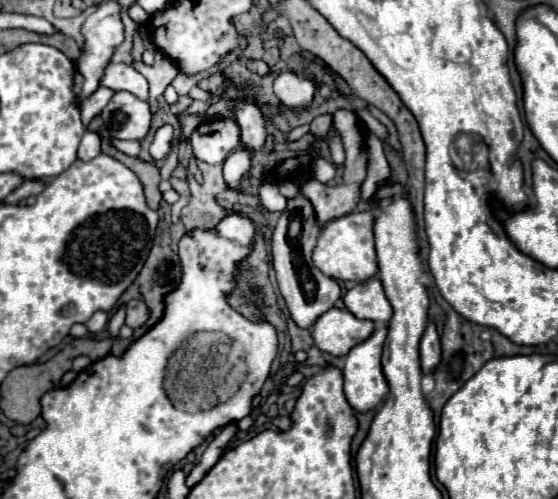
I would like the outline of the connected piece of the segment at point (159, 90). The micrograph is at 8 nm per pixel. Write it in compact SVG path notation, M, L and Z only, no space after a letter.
M156 53L154 55L154 63L152 65L144 65L144 63L132 63L150 83L150 99L148 103L152 111L152 124L155 121L158 111L158 103L156 97L164 93L164 89L174 81L174 77L180 73L180 67L176 65L176 61L172 61L170 57L164 57L164 53Z

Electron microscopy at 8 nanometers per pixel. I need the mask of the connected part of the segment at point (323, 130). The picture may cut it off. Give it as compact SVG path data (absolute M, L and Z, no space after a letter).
M326 113L326 115L320 115L320 117L316 117L316 119L310 123L310 129L308 129L308 133L316 135L316 137L318 137L318 141L322 141L322 139L324 139L324 135L328 133L328 129L330 129L330 123L332 123L332 119L330 119L330 113Z

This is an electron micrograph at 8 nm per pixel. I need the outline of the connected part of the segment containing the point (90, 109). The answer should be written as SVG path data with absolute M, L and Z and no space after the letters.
M100 87L94 95L90 95L84 103L80 104L81 119L85 126L88 126L96 113L102 111L102 107L112 99L114 91L108 87Z

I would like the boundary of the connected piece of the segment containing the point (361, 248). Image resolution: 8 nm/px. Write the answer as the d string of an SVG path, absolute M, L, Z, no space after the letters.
M362 211L362 213L348 213L336 221L330 221L324 225L318 243L312 251L314 265L332 279L342 281L366 281L372 279L378 271L376 251L374 251L374 213Z

